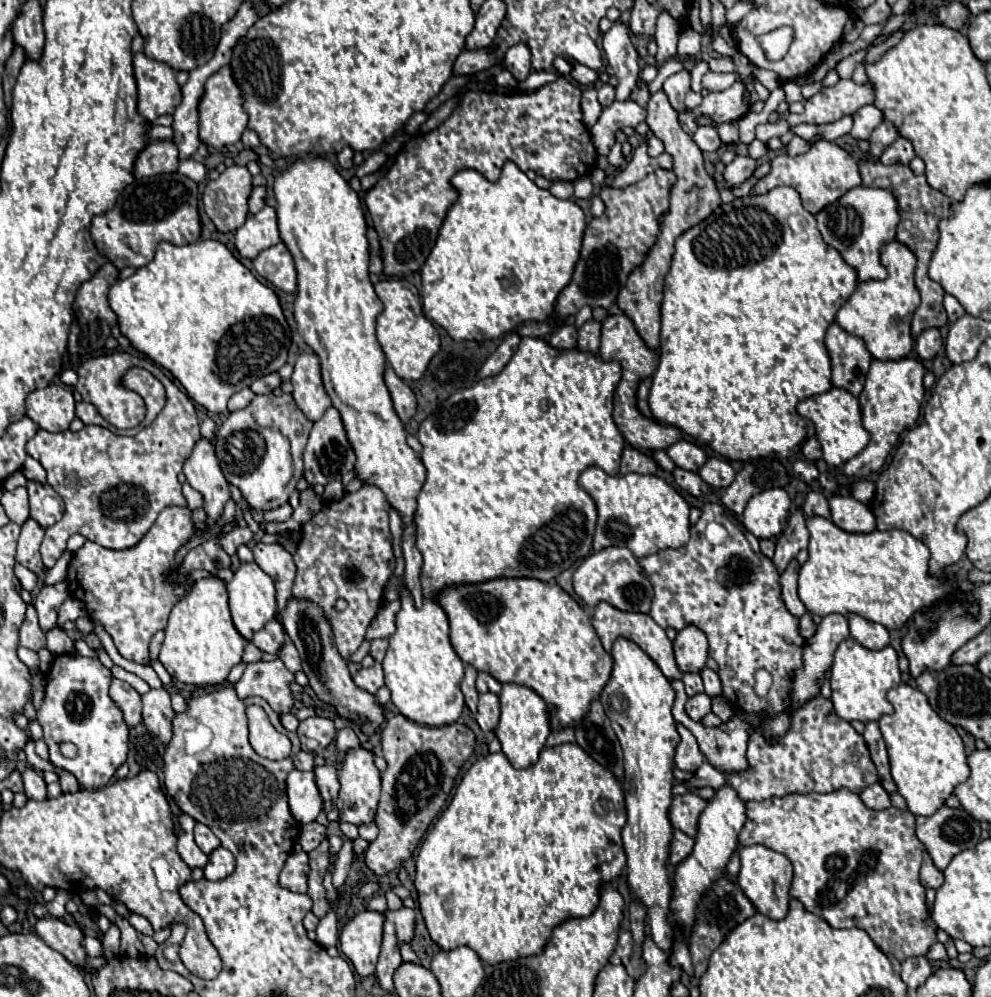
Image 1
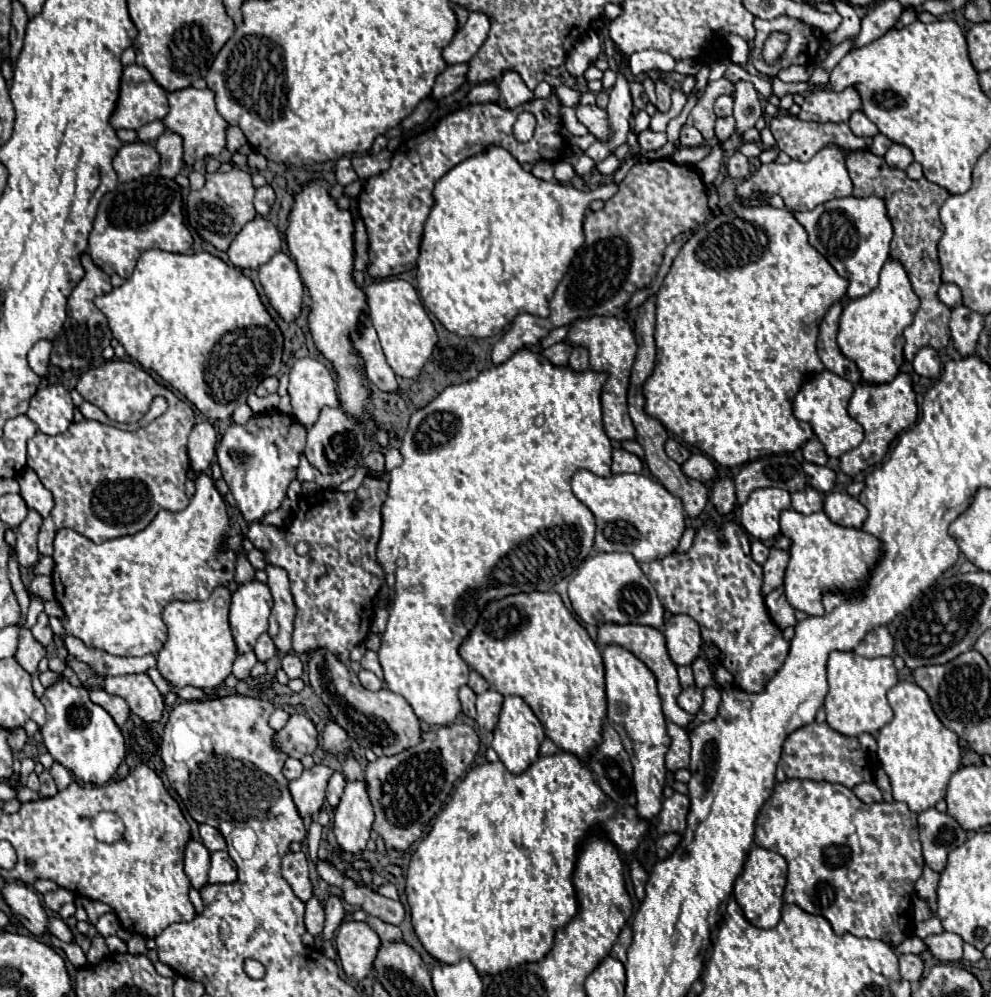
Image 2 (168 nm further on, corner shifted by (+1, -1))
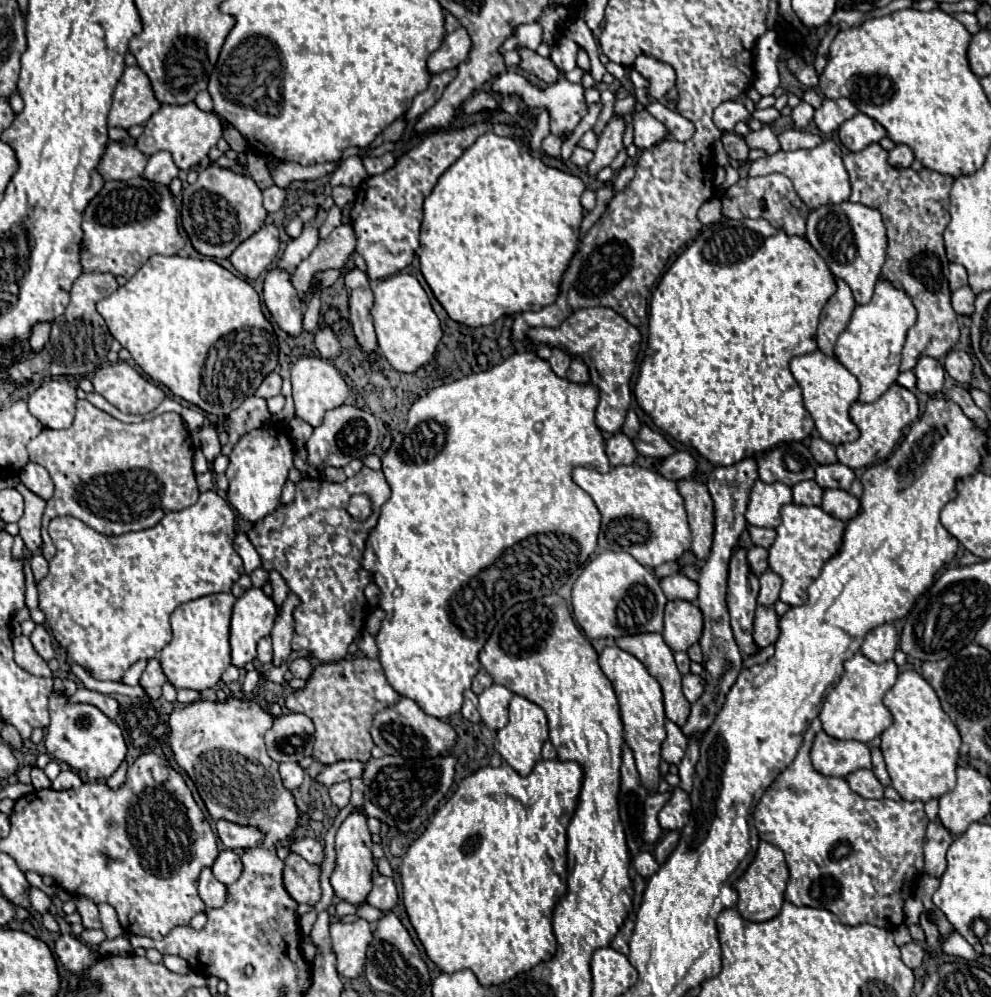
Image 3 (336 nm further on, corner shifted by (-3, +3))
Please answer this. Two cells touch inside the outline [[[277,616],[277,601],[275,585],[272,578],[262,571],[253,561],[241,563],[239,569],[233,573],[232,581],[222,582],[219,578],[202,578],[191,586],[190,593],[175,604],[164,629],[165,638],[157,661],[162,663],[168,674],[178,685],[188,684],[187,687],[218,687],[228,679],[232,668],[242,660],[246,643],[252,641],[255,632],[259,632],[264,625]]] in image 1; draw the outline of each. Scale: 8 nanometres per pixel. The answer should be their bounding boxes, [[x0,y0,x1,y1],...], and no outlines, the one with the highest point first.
[[226,561,277,642],[157,577,247,687]]

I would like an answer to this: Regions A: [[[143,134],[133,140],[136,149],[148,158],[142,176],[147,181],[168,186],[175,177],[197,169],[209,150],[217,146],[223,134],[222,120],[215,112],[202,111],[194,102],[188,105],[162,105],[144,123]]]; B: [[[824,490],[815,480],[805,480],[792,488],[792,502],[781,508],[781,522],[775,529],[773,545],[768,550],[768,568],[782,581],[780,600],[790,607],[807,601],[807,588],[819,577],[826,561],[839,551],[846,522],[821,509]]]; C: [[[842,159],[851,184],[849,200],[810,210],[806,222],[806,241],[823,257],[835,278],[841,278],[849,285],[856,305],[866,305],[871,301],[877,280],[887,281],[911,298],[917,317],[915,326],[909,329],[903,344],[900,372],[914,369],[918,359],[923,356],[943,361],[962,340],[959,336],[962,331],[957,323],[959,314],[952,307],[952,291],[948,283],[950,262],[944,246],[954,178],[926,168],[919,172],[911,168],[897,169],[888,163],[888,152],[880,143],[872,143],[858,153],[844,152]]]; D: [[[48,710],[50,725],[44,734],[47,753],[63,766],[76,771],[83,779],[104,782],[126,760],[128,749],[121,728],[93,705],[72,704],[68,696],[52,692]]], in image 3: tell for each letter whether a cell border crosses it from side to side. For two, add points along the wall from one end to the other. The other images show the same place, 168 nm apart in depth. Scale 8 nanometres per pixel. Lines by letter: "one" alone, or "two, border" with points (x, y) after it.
A: two, border (148, 158), (159, 150), (167, 151), (181, 173)
B: two, border (792, 502), (806, 505), (819, 506)
C: two, border (848, 201), (875, 208), (881, 215), (886, 233), (886, 248), (880, 279)
D: one

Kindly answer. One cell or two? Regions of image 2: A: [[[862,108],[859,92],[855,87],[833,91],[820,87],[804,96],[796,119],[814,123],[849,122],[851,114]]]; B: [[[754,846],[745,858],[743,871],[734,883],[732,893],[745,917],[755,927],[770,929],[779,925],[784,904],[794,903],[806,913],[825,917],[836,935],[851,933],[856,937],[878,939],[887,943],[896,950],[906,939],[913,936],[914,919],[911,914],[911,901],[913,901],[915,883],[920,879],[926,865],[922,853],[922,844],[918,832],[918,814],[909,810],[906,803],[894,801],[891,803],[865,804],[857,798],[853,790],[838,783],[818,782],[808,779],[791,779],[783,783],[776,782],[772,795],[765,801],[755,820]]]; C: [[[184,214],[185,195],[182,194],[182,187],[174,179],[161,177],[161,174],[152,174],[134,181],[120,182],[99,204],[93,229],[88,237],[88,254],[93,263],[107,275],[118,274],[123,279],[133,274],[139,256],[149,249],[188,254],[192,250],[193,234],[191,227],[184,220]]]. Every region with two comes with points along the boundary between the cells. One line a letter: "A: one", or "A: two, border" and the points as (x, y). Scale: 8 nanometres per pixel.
A: one
B: two, border (754, 846), (775, 850), (784, 859), (787, 865), (786, 882), (782, 892), (784, 903)
C: one

